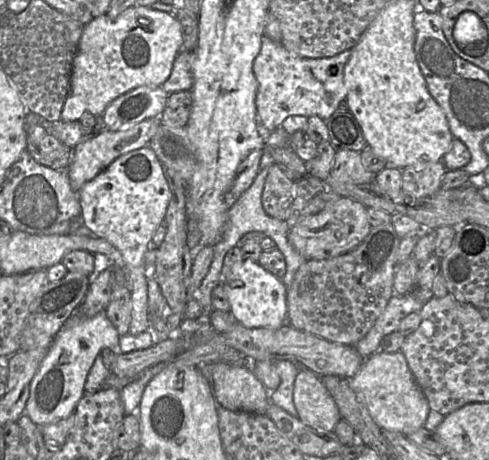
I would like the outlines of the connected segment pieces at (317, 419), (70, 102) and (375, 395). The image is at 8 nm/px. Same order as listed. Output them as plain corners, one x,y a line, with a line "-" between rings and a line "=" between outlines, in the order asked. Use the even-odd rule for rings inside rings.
300,368
298,372
294,383
293,401
297,417
316,429
334,431
342,418
321,377
308,368
=
147,6
127,8
116,18
101,15
84,25
72,63
70,91
62,109
63,121
80,121
86,114
100,116
119,96
140,86
161,86
170,76
174,60
183,43
180,22
169,12
=
377,351
365,359
360,370
349,381
358,399
367,407
371,417
382,430
407,436
424,427
430,407
401,351

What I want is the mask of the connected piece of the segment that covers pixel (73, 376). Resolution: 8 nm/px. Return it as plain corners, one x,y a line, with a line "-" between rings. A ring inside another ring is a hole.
78,310
64,323
54,337
47,354
30,383
30,395
26,411
30,419
38,426
44,426
71,415
85,395
85,384
94,361
105,348
119,352
120,335
107,318
106,312
93,317
85,317

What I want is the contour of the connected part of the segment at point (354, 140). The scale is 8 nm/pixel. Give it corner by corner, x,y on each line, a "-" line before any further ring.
337,109
326,121
329,141
338,150
361,152
367,142
355,116
348,111

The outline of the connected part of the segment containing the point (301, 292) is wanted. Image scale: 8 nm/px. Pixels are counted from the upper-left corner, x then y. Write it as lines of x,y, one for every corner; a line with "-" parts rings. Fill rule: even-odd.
389,222
371,226
365,239
350,252
328,259
305,260
288,288
288,324
330,342
355,346
369,332
394,295
393,280
400,242
401,239

